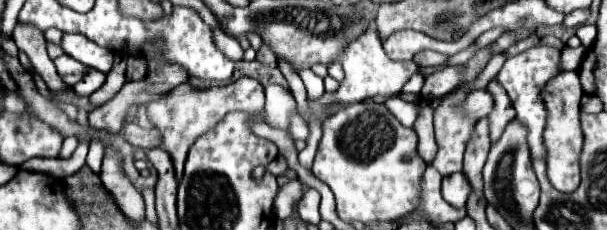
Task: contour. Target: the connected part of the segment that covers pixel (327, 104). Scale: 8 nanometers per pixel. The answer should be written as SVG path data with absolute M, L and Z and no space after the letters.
M368 27L368 31L364 31L362 35L358 35L352 43L348 43L348 47L344 47L342 55L340 55L340 63L344 67L344 81L340 83L338 91L332 91L332 93L324 93L320 99L316 101L308 101L308 107L310 107L310 117L308 117L308 129L310 129L310 135L306 139L306 147L304 151L300 151L298 159L304 167L312 167L312 161L314 161L314 155L318 151L318 145L320 145L320 139L322 139L322 121L326 115L330 115L336 107L340 105L350 105L350 103L358 103L358 101L364 101L366 97L396 97L402 93L402 87L410 81L412 75L416 73L422 73L420 67L414 63L414 61L392 61L388 59L388 55L384 53L382 49L382 43L380 43L380 35L374 27Z

